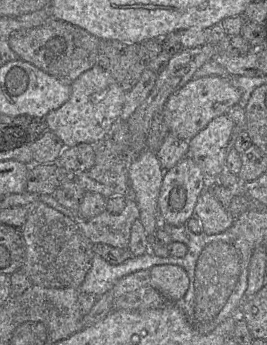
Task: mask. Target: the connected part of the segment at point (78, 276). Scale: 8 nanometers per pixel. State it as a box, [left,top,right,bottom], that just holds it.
[21,200,94,288]

